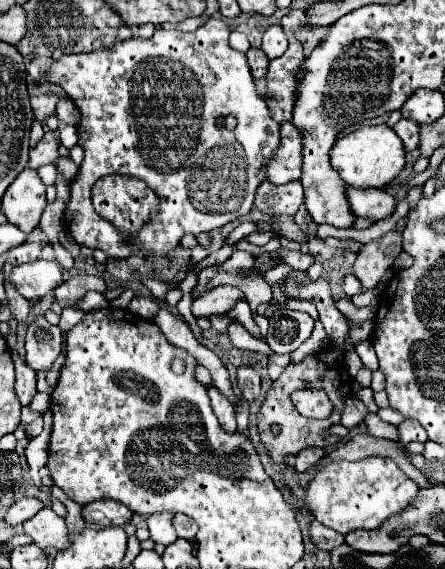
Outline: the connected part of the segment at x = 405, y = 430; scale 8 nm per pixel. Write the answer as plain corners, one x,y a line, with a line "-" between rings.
405,419
397,429
399,429
399,435
401,435
403,445
407,445
411,441
421,441
421,443
427,441
425,429
417,421
413,421
413,419

